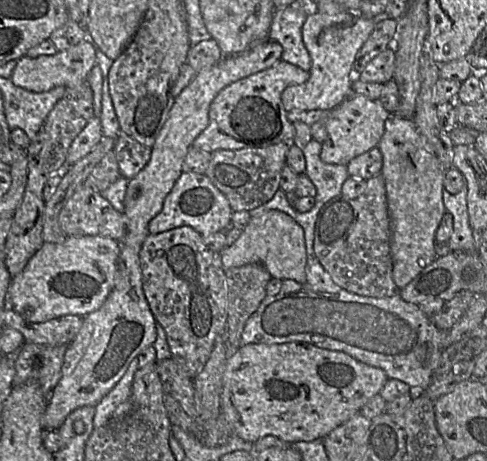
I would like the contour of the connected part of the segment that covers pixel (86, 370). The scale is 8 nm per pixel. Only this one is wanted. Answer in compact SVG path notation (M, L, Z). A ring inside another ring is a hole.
M274 41L261 42L236 55L224 56L218 63L195 74L187 87L174 99L168 118L154 145L147 165L132 179L128 180L123 211L126 233L120 243L117 272L114 287L99 310L83 317L83 324L68 344L61 369L61 378L47 397L46 407L41 418L45 431L57 431L68 415L83 406L95 407L120 381L132 361L156 340L156 320L152 314L142 287L140 250L150 234L149 222L162 210L164 200L183 172L183 161L194 139L202 133L209 123L209 107L214 98L228 85L264 71L281 61L283 48Z

